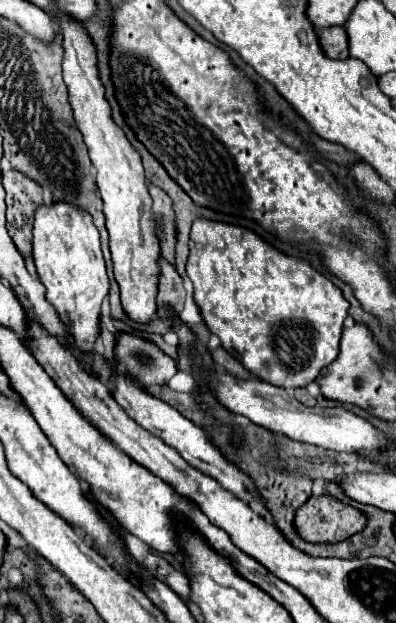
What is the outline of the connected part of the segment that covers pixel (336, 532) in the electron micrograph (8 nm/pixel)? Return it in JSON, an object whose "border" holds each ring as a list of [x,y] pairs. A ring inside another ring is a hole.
{"border":[[[330,494],[308,498],[296,512],[296,528],[308,542],[338,542],[366,526],[366,514]]]}

